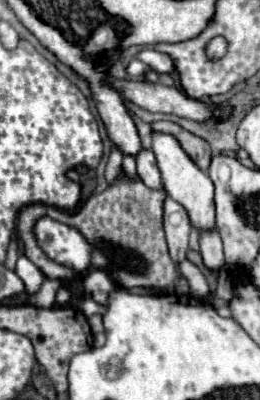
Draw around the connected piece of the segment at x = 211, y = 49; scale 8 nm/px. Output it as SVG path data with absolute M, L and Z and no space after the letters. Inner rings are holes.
M213 37L213 39L207 43L207 57L209 57L211 61L221 59L225 53L227 53L227 41L225 41L223 37Z

